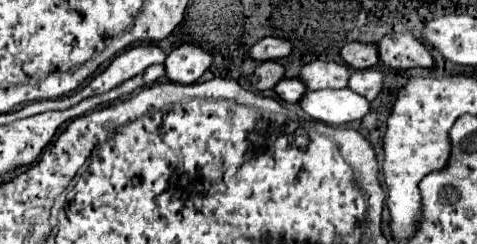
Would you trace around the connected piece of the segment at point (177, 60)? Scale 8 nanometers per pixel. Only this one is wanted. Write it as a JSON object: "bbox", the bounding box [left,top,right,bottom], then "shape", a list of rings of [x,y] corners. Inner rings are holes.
{"bbox":[164,44,212,84],"shape":[[[184,44],[168,54],[164,62],[166,78],[176,84],[194,84],[208,70],[210,64],[212,64],[212,54],[208,54],[198,46]]]}

